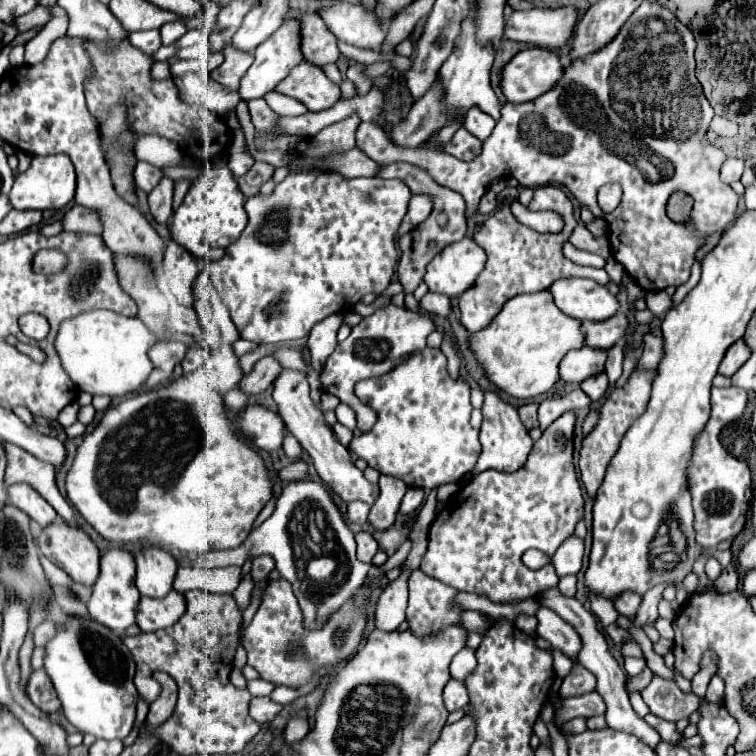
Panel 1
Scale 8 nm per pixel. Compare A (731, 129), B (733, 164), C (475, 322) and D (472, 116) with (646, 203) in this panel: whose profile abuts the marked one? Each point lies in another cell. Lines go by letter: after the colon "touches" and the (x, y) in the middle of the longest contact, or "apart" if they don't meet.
A: touches (709, 123)
B: touches (720, 173)
C: touches (555, 184)
D: touches (491, 131)

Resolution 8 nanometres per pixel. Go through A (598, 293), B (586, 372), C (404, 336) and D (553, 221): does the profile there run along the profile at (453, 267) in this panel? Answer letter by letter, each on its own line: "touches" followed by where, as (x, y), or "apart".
A: apart
B: apart
C: apart
D: apart

